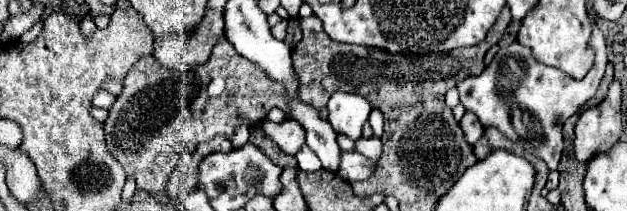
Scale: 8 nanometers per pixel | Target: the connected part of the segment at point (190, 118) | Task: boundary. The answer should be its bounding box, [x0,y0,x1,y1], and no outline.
[104,38,290,194]

